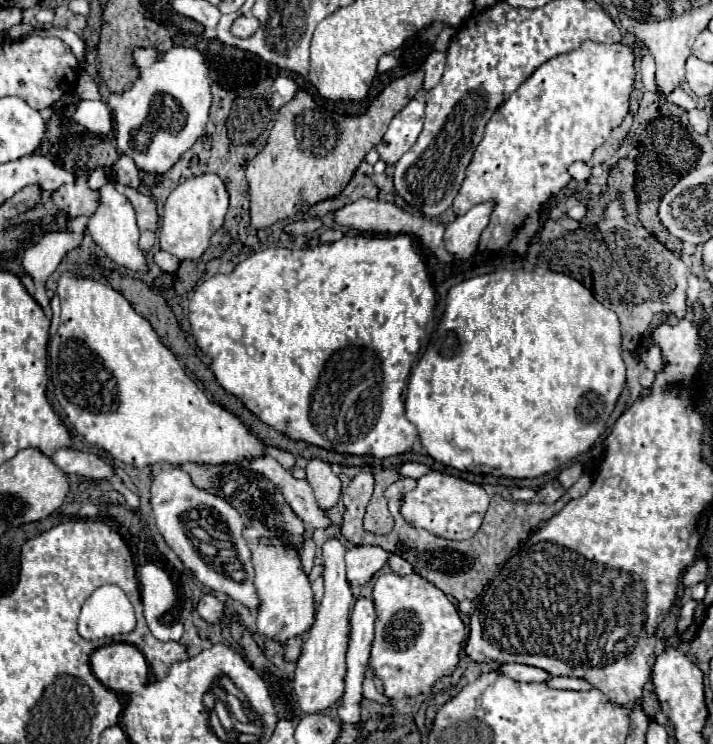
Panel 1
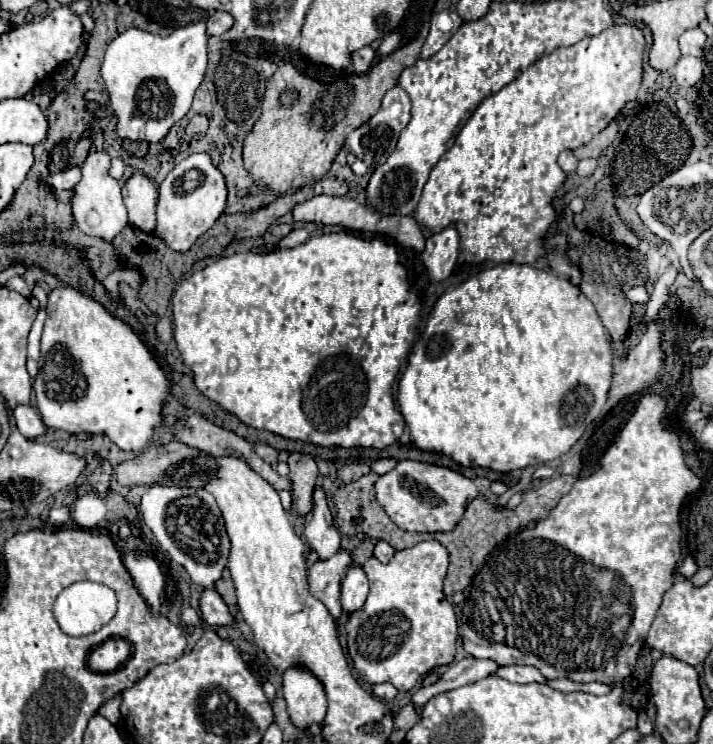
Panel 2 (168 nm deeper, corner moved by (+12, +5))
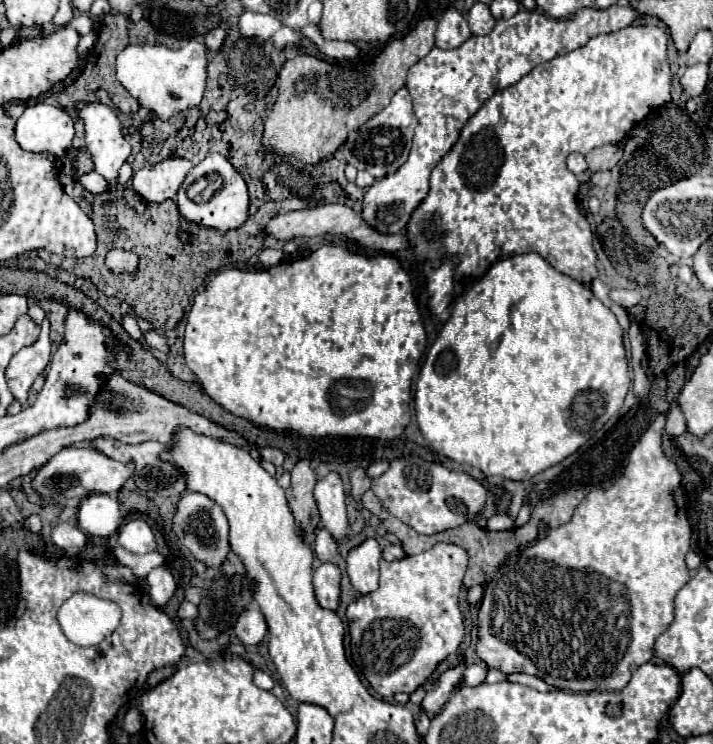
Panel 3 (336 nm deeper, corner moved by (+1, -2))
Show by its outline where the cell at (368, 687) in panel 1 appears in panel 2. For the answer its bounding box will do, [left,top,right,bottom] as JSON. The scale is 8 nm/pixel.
[308,550,352,618]

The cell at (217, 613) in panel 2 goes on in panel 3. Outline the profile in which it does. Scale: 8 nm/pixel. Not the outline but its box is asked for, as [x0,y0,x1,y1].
[233,607,267,645]

